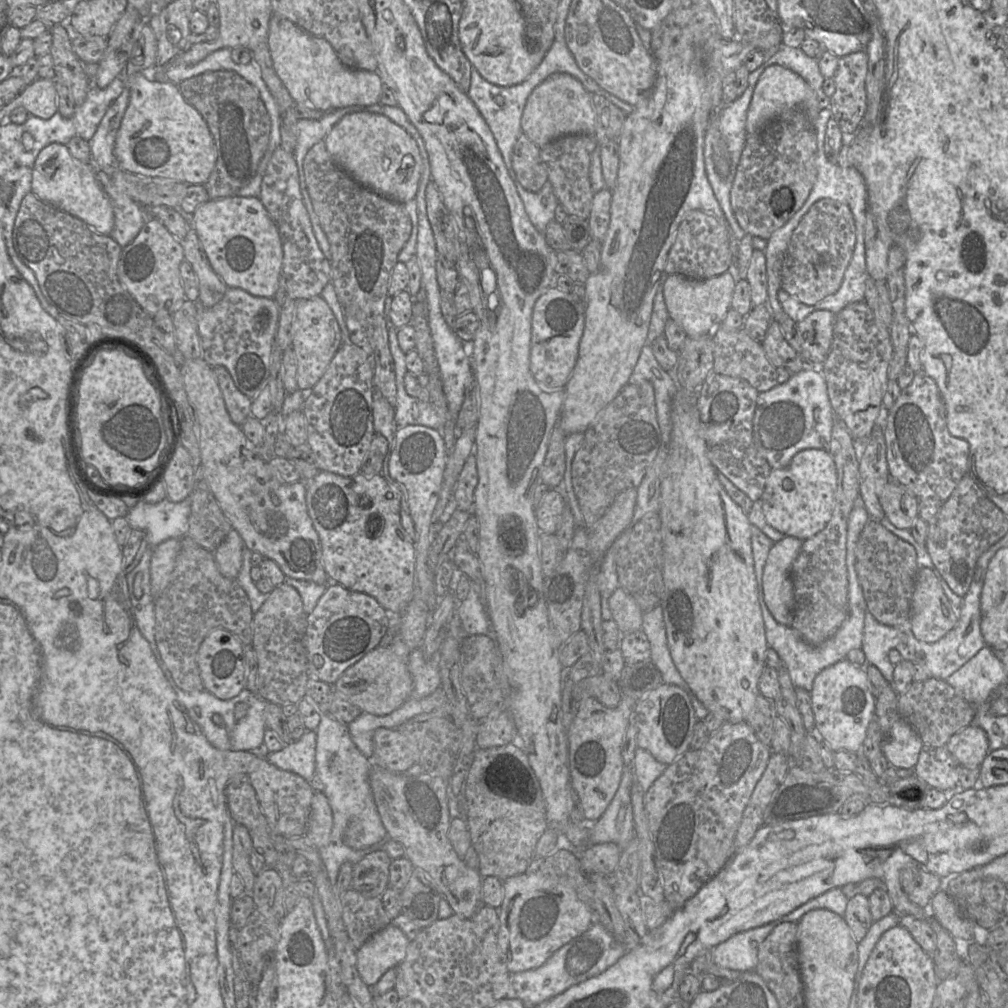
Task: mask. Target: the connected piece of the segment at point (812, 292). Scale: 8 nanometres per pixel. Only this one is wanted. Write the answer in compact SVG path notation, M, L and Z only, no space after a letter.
M818 200L791 235L781 266L781 289L808 306L834 294L841 286L855 242L855 221L850 208L837 200Z

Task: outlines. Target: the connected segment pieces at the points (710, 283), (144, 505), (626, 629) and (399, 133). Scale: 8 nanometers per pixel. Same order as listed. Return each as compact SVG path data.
M726 271L704 280L694 280L679 274L666 274L664 273L663 293L669 318L679 324L689 337L710 334L731 309L731 300L737 283L732 274Z
M190 496L177 503L168 498L155 504L142 499L129 509L125 518L132 529L146 533L150 547L156 547L168 539L187 536L190 510Z
M618 587L612 593L608 604L612 612L612 619L616 622L622 634L642 630L643 611L635 599L623 588Z
M356 112L344 116L324 139L335 162L355 181L405 203L415 199L422 174L422 159L413 137L383 114Z

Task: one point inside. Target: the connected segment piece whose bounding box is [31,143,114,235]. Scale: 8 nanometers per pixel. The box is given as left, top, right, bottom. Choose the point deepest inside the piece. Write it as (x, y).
(58, 179)

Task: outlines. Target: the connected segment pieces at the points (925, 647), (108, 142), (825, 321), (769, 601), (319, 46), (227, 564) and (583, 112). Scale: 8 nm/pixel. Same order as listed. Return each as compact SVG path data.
M988 566L984 569L984 575L975 576L972 580L964 600L963 597L955 594L944 579L938 573L937 577L943 588L943 591L954 609L960 609L957 624L942 638L933 643L926 643L916 639L911 628L911 619L909 618L901 625L888 626L878 622L868 611L864 621L864 636L862 641L862 650L866 656L867 664L877 667L888 682L893 682L895 664L889 659L889 651L897 649L902 659L913 663L919 663L927 668L931 677L946 680L955 671L961 668L966 662L974 657L986 643L981 633L981 592Z
M125 87L121 95L110 105L98 129L89 141L91 157L98 168L111 176L116 169L122 169L117 164L114 153L117 131L130 101L130 89Z
M817 310L797 323L803 359L813 366L822 366L831 348L835 314Z
M785 536L771 547L763 570L764 601L774 619L791 627L795 596L790 569L803 541Z
M273 14L269 22L267 44L275 71L296 104L310 105L328 112L353 105L379 103L384 86L379 73L346 67L326 39Z
M232 528L213 552L217 569L223 576L229 579L237 579L243 564L244 547L241 536Z
M566 73L552 74L528 97L521 118L521 130L539 148L563 136L594 135L595 111L591 94L573 76Z

